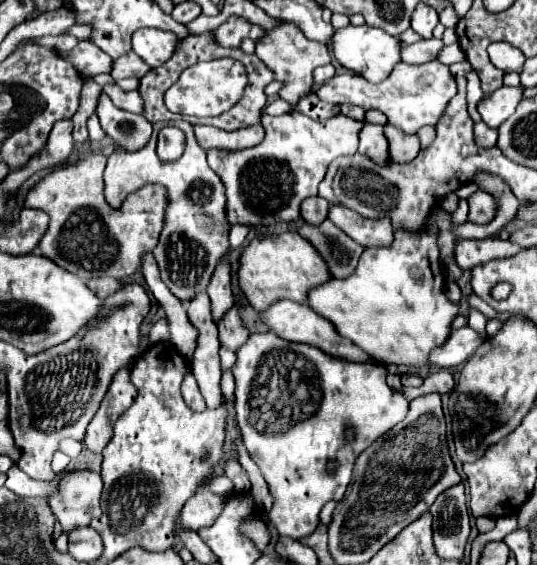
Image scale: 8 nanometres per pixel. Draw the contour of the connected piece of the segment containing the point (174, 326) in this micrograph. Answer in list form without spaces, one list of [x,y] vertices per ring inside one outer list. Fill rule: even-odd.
[[[147,254],[143,258],[143,276],[153,292],[153,296],[157,298],[157,302],[165,308],[167,312],[167,322],[169,322],[169,340],[171,344],[175,344],[175,348],[179,348],[183,352],[183,356],[187,360],[191,360],[193,352],[195,352],[195,338],[197,338],[197,332],[195,332],[195,326],[191,324],[191,320],[187,320],[187,310],[183,308],[181,300],[177,296],[171,294],[171,290],[163,284],[163,280],[159,278],[159,270],[157,270],[157,264],[153,260],[151,254]]]

